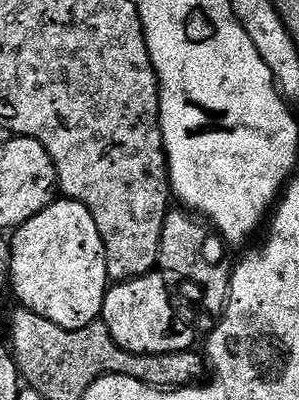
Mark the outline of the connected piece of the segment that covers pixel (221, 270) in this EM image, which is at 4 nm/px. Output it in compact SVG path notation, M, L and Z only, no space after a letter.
M173 208L167 213L163 225L161 248L158 249L158 269L185 278L204 289L203 308L212 318L220 317L226 310L231 289L232 269L230 265L213 264L205 260L203 254L207 246L208 227L188 211Z

